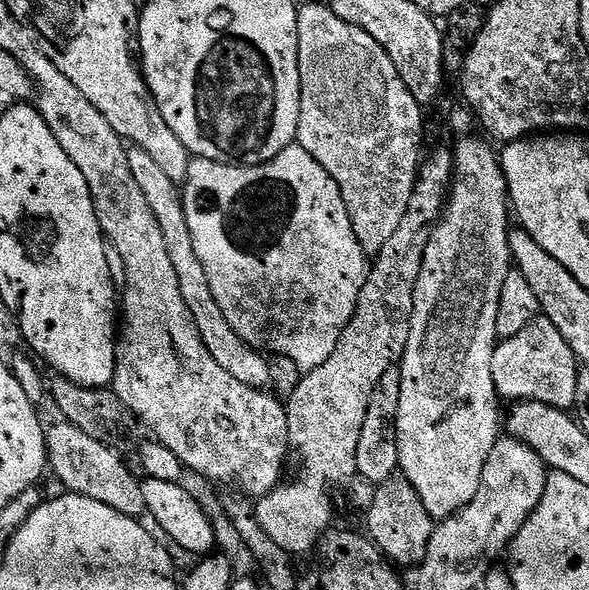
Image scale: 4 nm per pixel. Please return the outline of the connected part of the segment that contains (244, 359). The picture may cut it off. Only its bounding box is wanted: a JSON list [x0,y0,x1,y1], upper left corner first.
[128,148,270,390]

